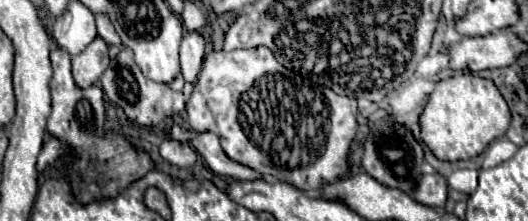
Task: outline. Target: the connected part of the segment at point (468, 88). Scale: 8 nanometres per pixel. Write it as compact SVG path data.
M455 75L439 81L429 95L429 101L419 115L421 141L441 161L471 159L481 155L493 139L503 137L509 121L509 107L493 81L477 75Z

